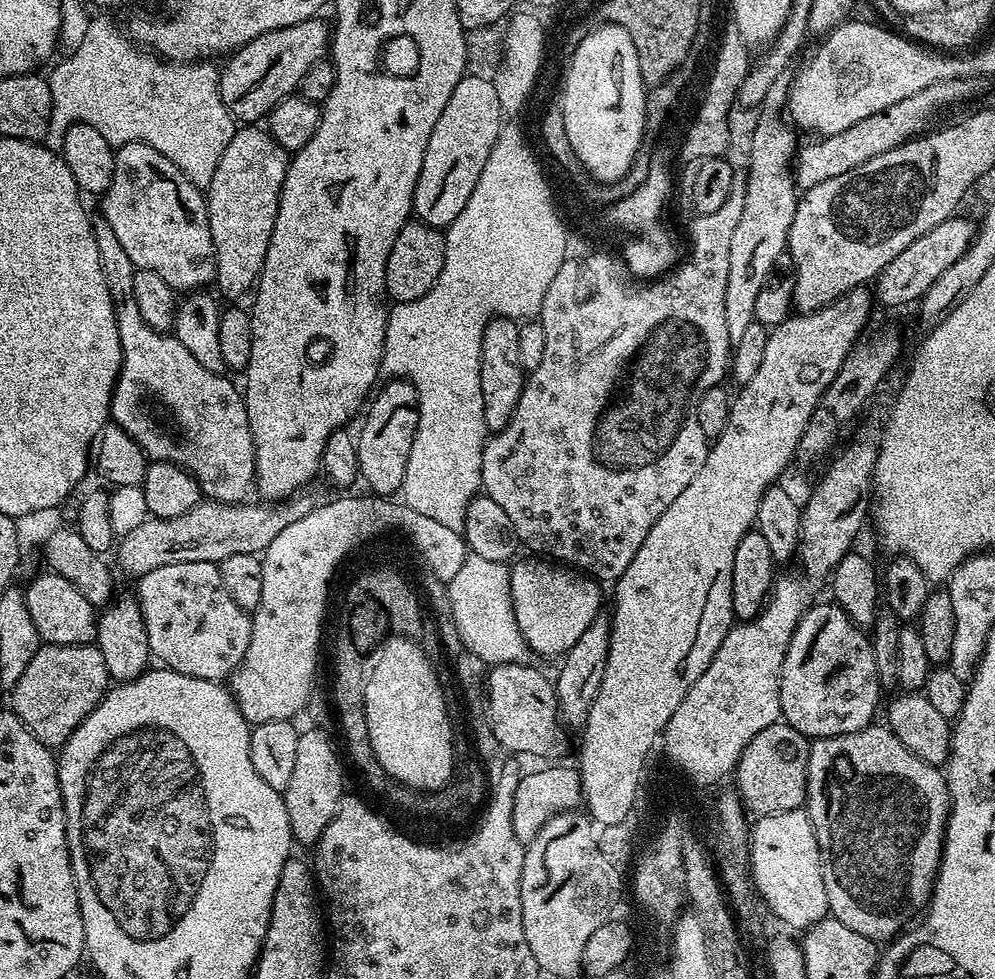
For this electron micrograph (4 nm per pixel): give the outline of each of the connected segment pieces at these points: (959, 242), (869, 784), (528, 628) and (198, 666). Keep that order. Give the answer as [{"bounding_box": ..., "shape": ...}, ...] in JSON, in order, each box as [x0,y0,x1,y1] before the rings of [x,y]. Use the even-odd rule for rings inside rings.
[{"bounding_box":[874,214,978,308],"shape":[[[954,214],[946,222],[938,222],[934,230],[926,230],[922,238],[914,238],[894,262],[890,262],[880,271],[879,276],[874,281],[874,296],[877,301],[880,300],[888,308],[900,308],[903,304],[915,305],[934,286],[936,281],[945,270],[950,270],[962,254],[970,246],[970,242],[976,236],[978,227],[977,221],[967,220],[961,214]]]},{"bounding_box":[806,722,950,941],"shape":[[[873,722],[854,734],[811,741],[806,790],[806,811],[818,842],[830,916],[865,938],[891,941],[927,909],[932,898],[950,807],[945,773],[910,754],[883,723]]]},{"bounding_box":[510,558,601,657],"shape":[[[544,558],[528,559],[532,560],[517,559],[510,568],[512,605],[518,630],[535,655],[537,652],[540,656],[563,657],[570,646],[582,638],[586,626],[593,624],[601,615],[601,585],[595,579],[559,562],[549,562]]]},{"bounding_box":[134,562,252,682],"shape":[[[178,562],[174,566],[158,566],[135,581],[134,595],[140,602],[142,618],[146,622],[146,638],[155,657],[163,667],[190,678],[224,682],[244,661],[250,646],[252,617],[222,586],[222,574],[217,565],[210,562]]]}]

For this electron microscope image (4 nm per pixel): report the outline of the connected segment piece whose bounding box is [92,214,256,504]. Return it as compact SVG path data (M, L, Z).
M96 214L92 216L92 229L94 230L94 242L98 242L98 258L102 262L102 274L106 278L106 286L110 290L110 298L112 299L112 305L114 306L114 314L116 315L116 321L118 322L118 338L120 339L120 345L122 346L122 366L120 367L120 376L116 379L116 389L112 391L112 411L110 413L111 419L120 427L122 430L126 430L126 434L130 434L130 438L134 438L134 442L140 444L140 449L144 451L145 456L148 457L149 461L161 460L162 462L170 462L171 464L177 464L179 468L185 468L191 476L200 483L201 493L209 500L215 500L217 504L243 504L249 499L248 495L253 495L256 486L256 451L254 450L254 438L250 434L250 418L246 414L246 406L244 405L244 398L239 387L235 388L230 381L227 380L227 375L211 372L206 370L206 366L202 366L199 362L190 354L190 350L186 350L186 346L182 346L182 342L178 342L178 338L175 334L169 334L167 332L156 332L150 326L146 326L146 321L143 320L142 314L138 311L138 302L134 302L134 274L136 273L136 267L134 262L130 262L130 257L126 255L126 249L118 243L118 237L114 234L114 230L110 226L110 222L106 222L106 218L103 214Z

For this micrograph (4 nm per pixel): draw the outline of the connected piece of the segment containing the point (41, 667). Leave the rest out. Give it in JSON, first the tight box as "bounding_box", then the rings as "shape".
{"bounding_box":[10,643,110,749],"shape":[[[95,643],[44,644],[22,678],[10,690],[11,711],[50,749],[59,749],[74,734],[74,730],[98,706],[110,687],[106,658],[102,658]]]}

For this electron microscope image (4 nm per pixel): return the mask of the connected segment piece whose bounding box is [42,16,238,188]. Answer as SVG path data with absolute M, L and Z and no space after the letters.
M98 16L90 20L76 52L57 62L60 63L46 78L50 86L51 116L50 127L42 141L45 148L61 153L70 126L86 124L98 130L98 134L113 148L135 143L150 145L178 166L196 187L206 188L213 180L218 161L238 127L237 121L222 102L220 74L216 66L208 62L167 61L142 49L110 19Z

